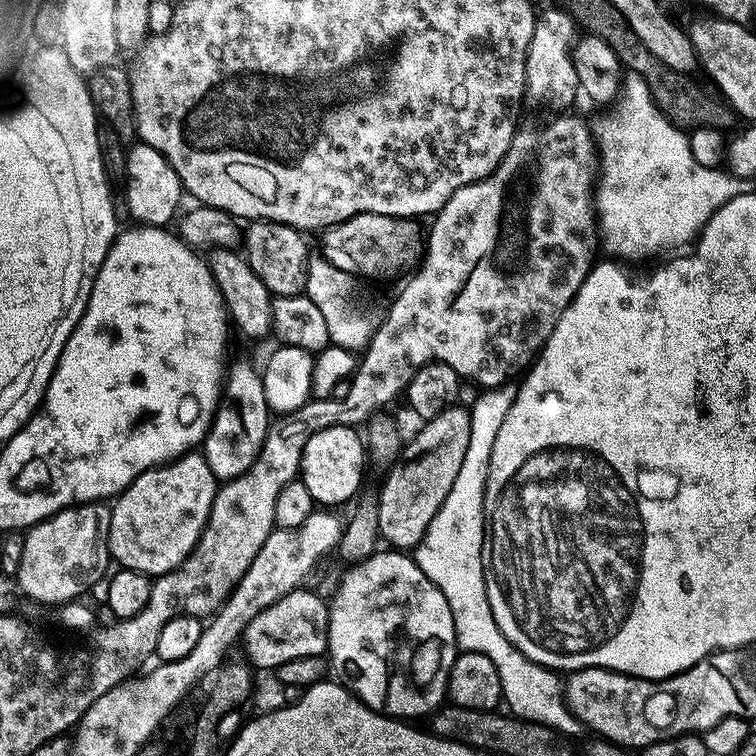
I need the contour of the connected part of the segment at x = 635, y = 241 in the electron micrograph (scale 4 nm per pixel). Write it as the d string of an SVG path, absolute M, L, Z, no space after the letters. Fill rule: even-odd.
M632 78L623 85L622 93L618 98L618 105L620 104L620 113L617 116L611 118L608 125L604 128L604 137L599 137L598 148L598 189L594 194L594 203L598 213L598 232L602 237L602 248L604 248L609 257L612 258L624 258L620 256L626 256L630 260L640 260L643 256L652 256L655 252L660 252L663 248L676 248L680 244L680 240L675 236L676 231L689 232L692 238L699 237L704 231L706 222L711 218L722 206L726 206L726 202L730 202L734 198L744 195L745 192L753 191L753 181L748 178L741 178L732 175L727 170L721 170L720 168L707 168L701 166L699 162L694 162L694 154L690 154L690 146L687 139L680 138L680 140L672 140L672 136L668 132L663 132L663 128L669 127L668 119L660 113L660 107L656 105L652 100L652 95L648 90L648 83L639 78ZM716 180L720 183L720 196L715 196L716 192Z

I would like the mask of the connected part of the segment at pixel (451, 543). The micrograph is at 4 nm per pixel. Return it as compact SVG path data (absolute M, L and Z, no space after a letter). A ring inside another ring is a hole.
M509 382L500 385L499 388L491 388L479 393L476 401L470 407L470 442L466 445L466 456L462 458L462 470L458 470L457 476L454 477L454 486L450 486L450 494L446 494L446 502L442 502L442 506L438 506L438 514L434 514L434 522L430 522L430 526L426 530L426 534L416 545L414 549L414 559L416 564L422 570L422 574L426 574L426 578L430 578L430 582L434 582L434 586L438 586L438 590L442 590L442 598L446 598L446 602L450 605L450 614L454 614L454 634L456 635L456 647L460 652L477 652L478 654L486 654L486 658L490 658L490 662L494 662L494 670L498 670L498 682L502 682L502 700L506 705L507 711L511 715L518 717L520 720L534 722L538 725L544 725L547 728L554 729L566 738L572 736L585 735L587 728L571 711L564 698L564 686L559 676L553 669L542 666L538 662L534 662L530 658L526 658L526 654L522 654L522 650L515 648L506 638L506 634L502 634L502 630L498 630L498 622L494 622L494 610L490 610L490 598L486 594L486 578L484 577L484 537L486 535L486 525L484 522L484 495L486 494L486 478L490 470L490 454L494 450L494 437L498 434L498 426L502 426L503 420L506 418L506 410L510 410L510 406L516 397L517 385Z

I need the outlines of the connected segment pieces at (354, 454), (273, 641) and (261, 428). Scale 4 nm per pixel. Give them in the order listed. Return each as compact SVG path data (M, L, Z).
M330 426L326 430L318 430L317 432L312 433L312 437L306 442L306 446L302 450L302 458L300 459L300 471L298 473L298 479L306 486L306 490L310 490L310 498L313 502L320 506L336 506L332 504L344 504L356 491L360 488L360 479L364 476L364 448L366 452L366 444L362 439L361 433L360 436L355 427L347 428L346 426Z
M301 586L296 591L278 598L278 602L266 606L266 610L262 610L262 614L258 614L258 618L254 618L250 626L246 626L242 645L244 644L244 650L248 654L247 661L253 669L274 670L282 666L282 662L290 662L290 658L310 658L311 656L324 656L327 653L329 601L325 597L323 600L316 592L307 592L306 589L307 587Z
M236 360L227 365L222 380L220 403L208 426L208 432L202 441L202 455L217 478L240 476L258 458L268 437L270 409L263 390L261 369L248 360Z

